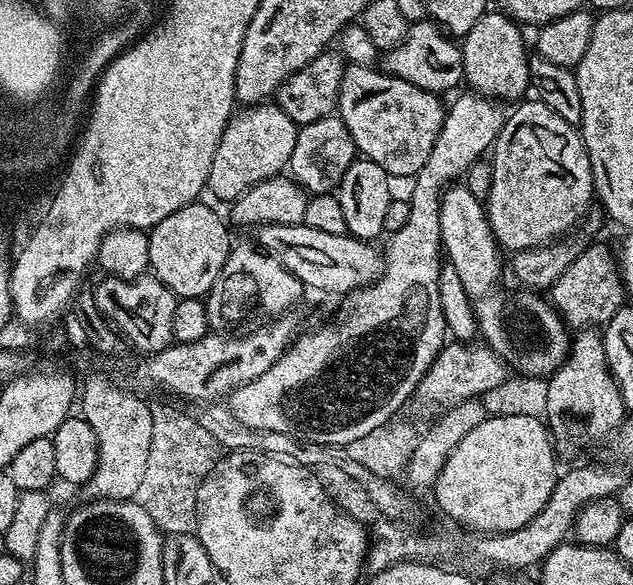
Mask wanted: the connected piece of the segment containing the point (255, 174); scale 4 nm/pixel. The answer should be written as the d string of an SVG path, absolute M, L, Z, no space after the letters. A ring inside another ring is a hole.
M256 104L232 113L221 136L221 144L217 144L217 152L213 152L213 164L209 168L206 184L209 194L211 190L213 197L220 198L224 204L230 204L261 180L280 177L290 164L299 129L293 120L289 120L289 116L285 116L283 109L274 104Z

